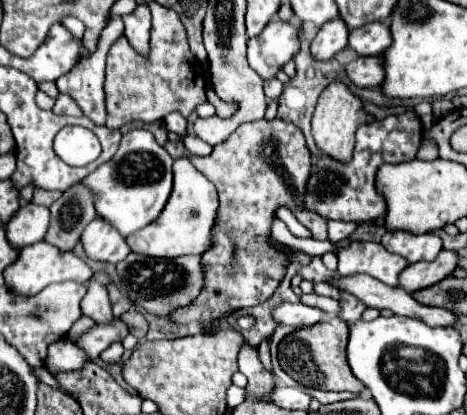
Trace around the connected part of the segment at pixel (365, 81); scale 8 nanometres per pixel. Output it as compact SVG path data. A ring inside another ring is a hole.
M382 55L358 57L346 65L346 73L358 87L380 87L384 81L384 57Z

